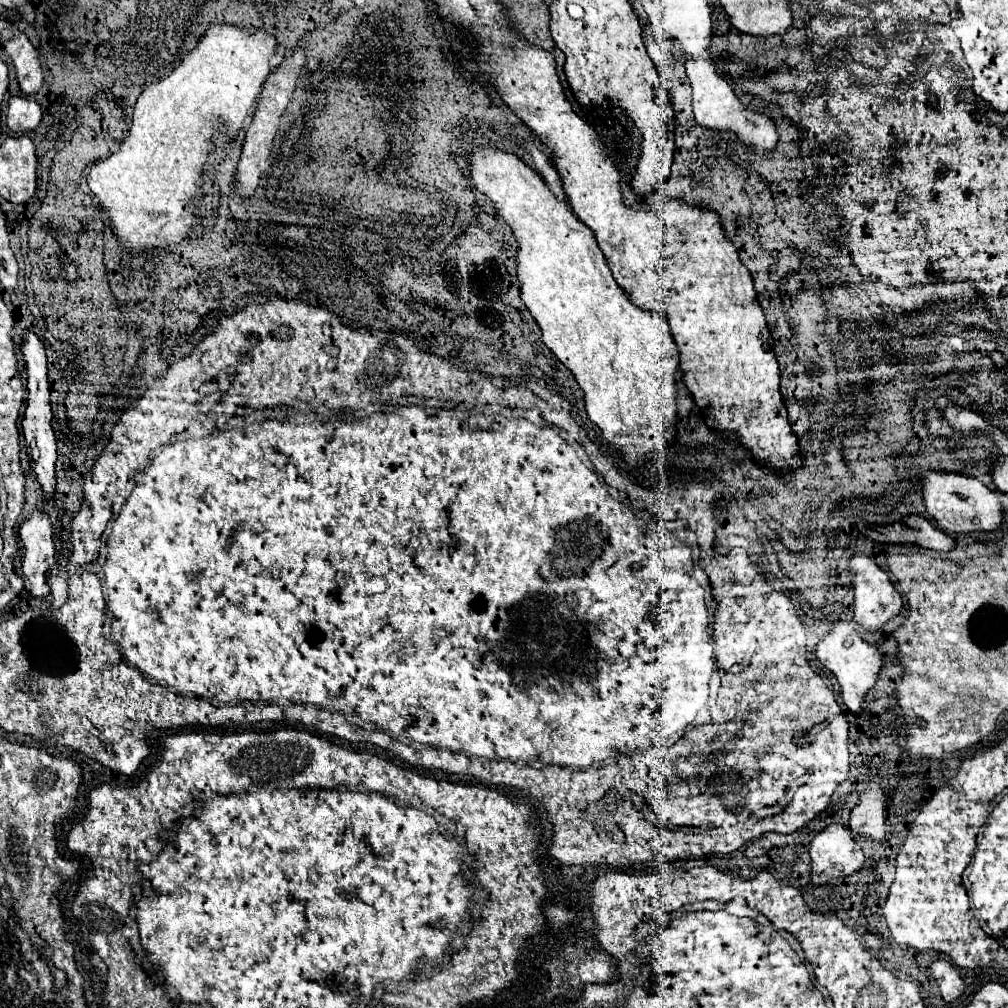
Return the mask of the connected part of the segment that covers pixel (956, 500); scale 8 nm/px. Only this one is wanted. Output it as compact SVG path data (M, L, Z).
M927 472L923 474L923 502L939 528L953 534L997 532L1003 524L1003 504L997 492L989 490L977 478L957 472Z

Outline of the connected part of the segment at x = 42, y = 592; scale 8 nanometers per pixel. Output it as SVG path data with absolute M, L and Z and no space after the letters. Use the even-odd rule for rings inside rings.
M33 512L19 528L19 540L23 544L21 570L29 582L29 594L33 598L45 598L49 594L47 576L55 566L53 528L45 512Z

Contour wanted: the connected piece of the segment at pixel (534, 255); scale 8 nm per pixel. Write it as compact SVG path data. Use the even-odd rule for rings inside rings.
M481 134L463 138L463 142L477 144L477 152L469 156L473 186L493 202L497 214L505 218L521 246L517 252L521 298L531 316L537 320L545 346L573 372L579 388L583 390L585 412L589 420L601 428L603 438L623 456L625 464L631 468L645 466L653 454L665 454L675 442L677 434L675 372L679 368L681 356L667 320L657 312L647 312L631 304L629 296L625 296L621 286L613 280L613 274L605 264L605 256L593 240L593 232L581 224L567 204L555 198L535 170L531 170L515 154L485 148L483 144L487 144L487 138Z

